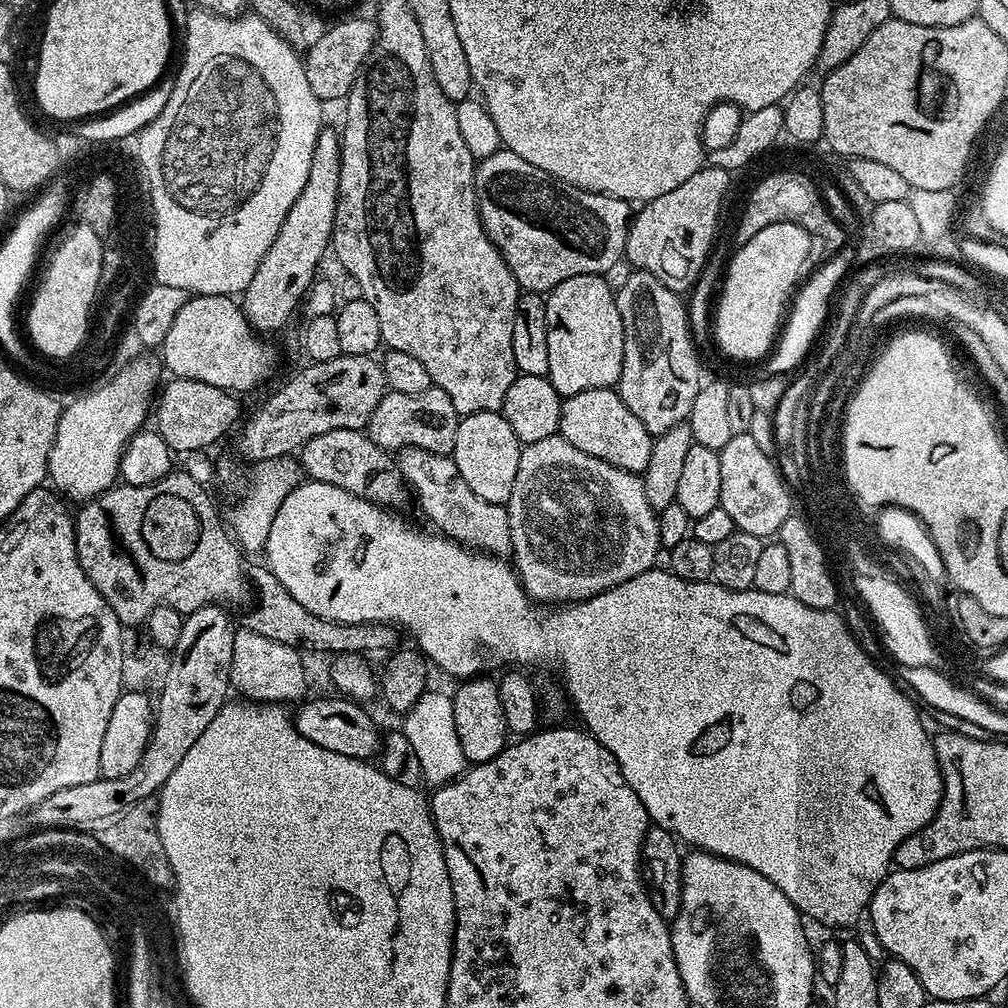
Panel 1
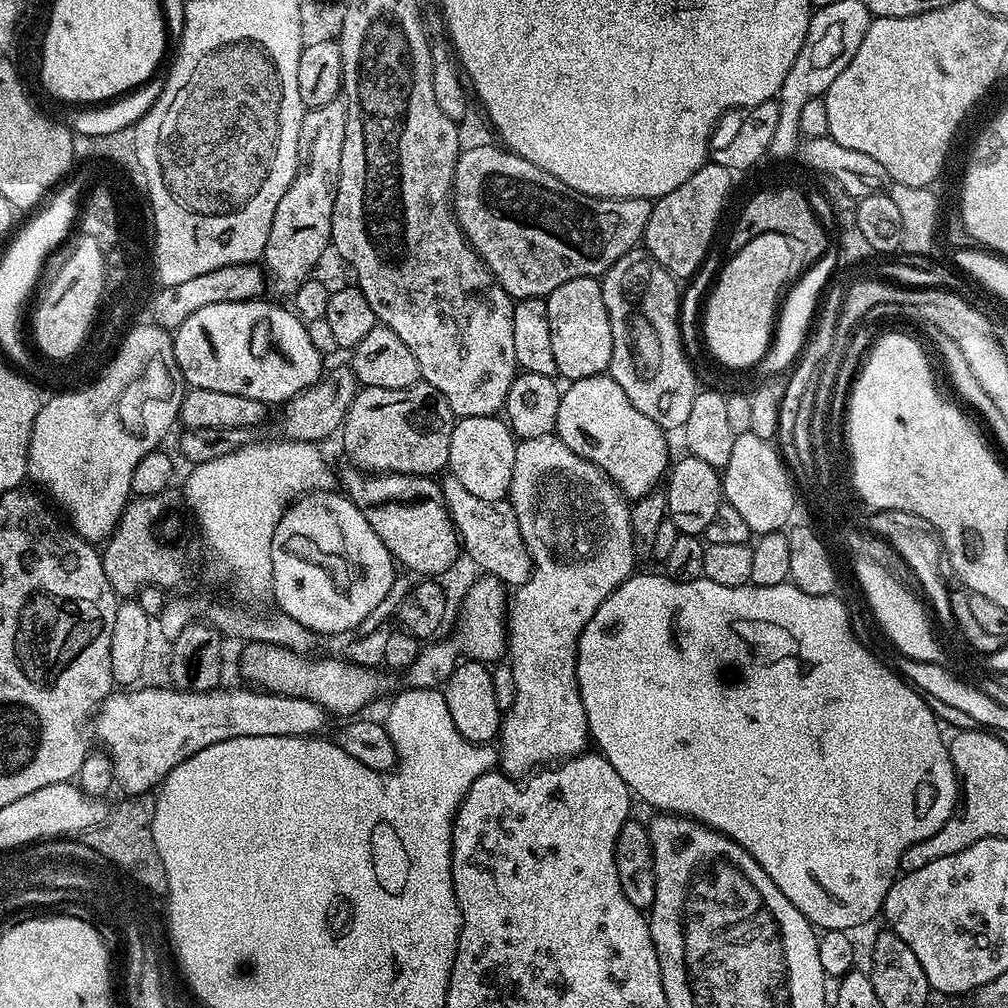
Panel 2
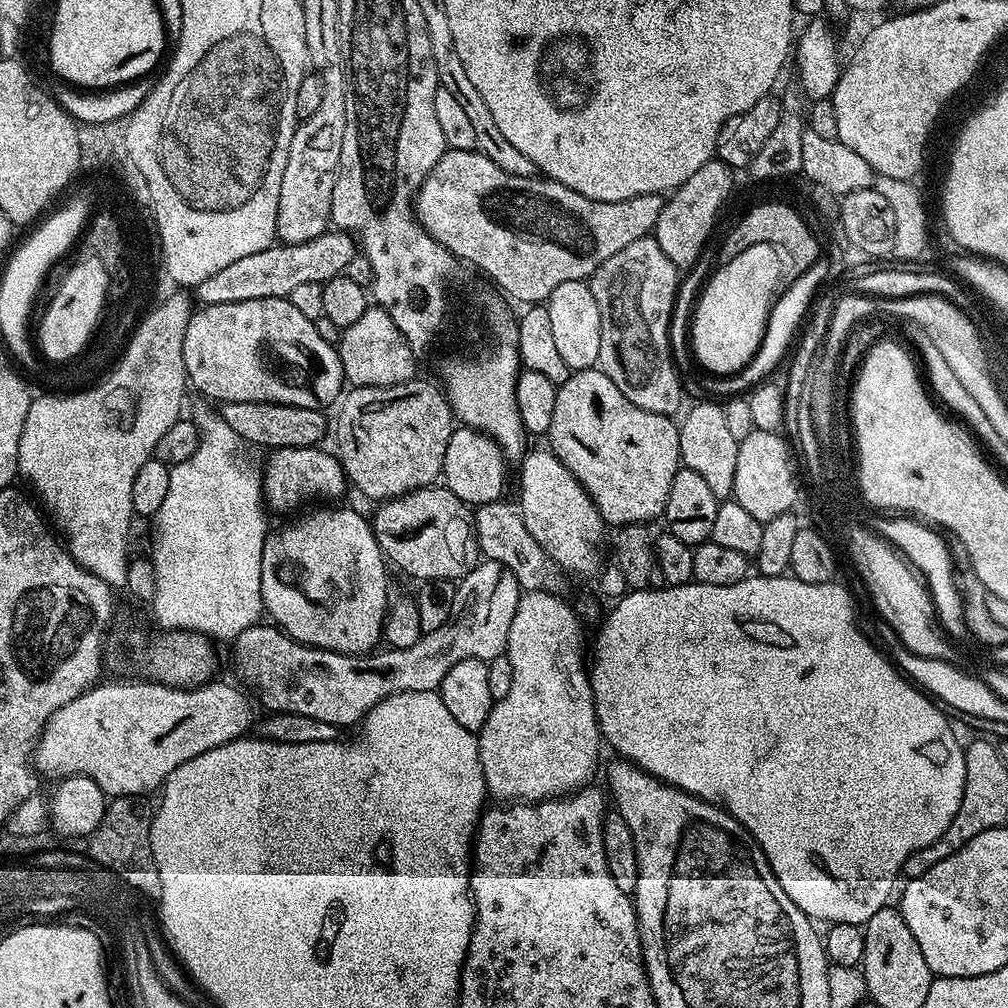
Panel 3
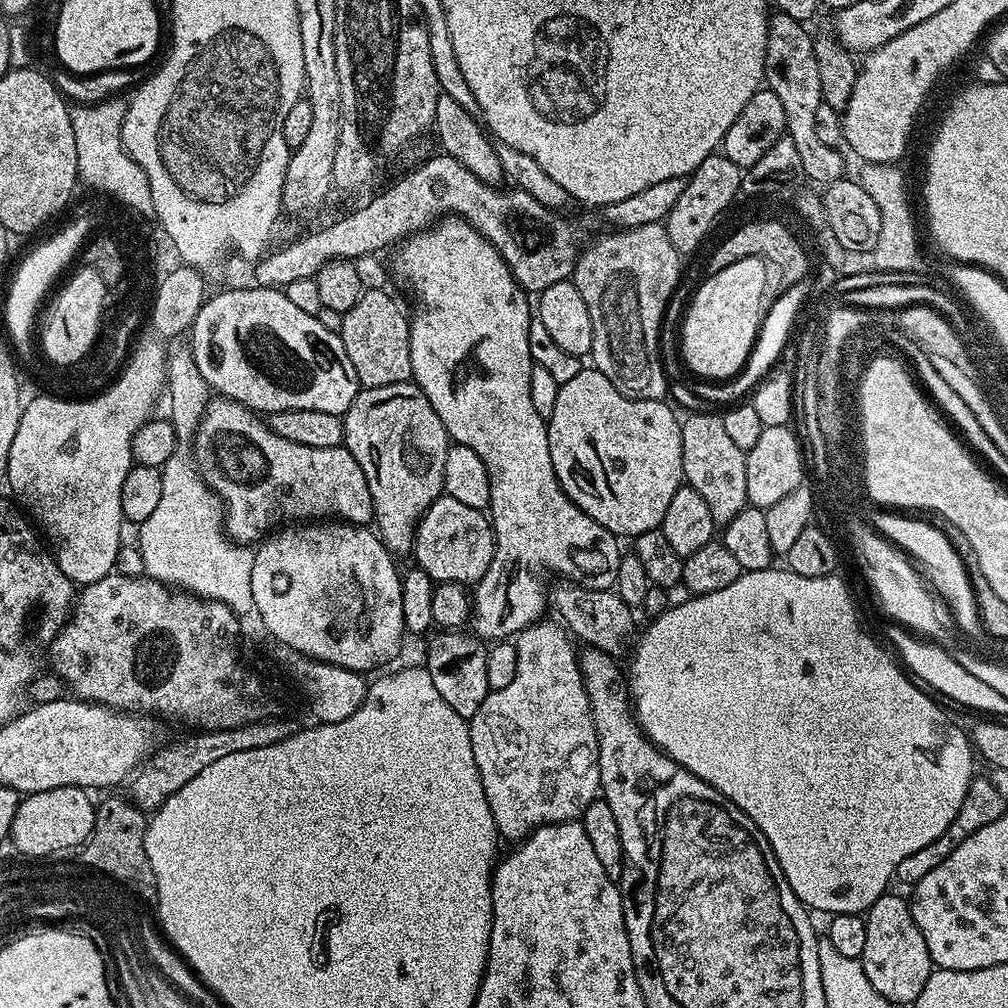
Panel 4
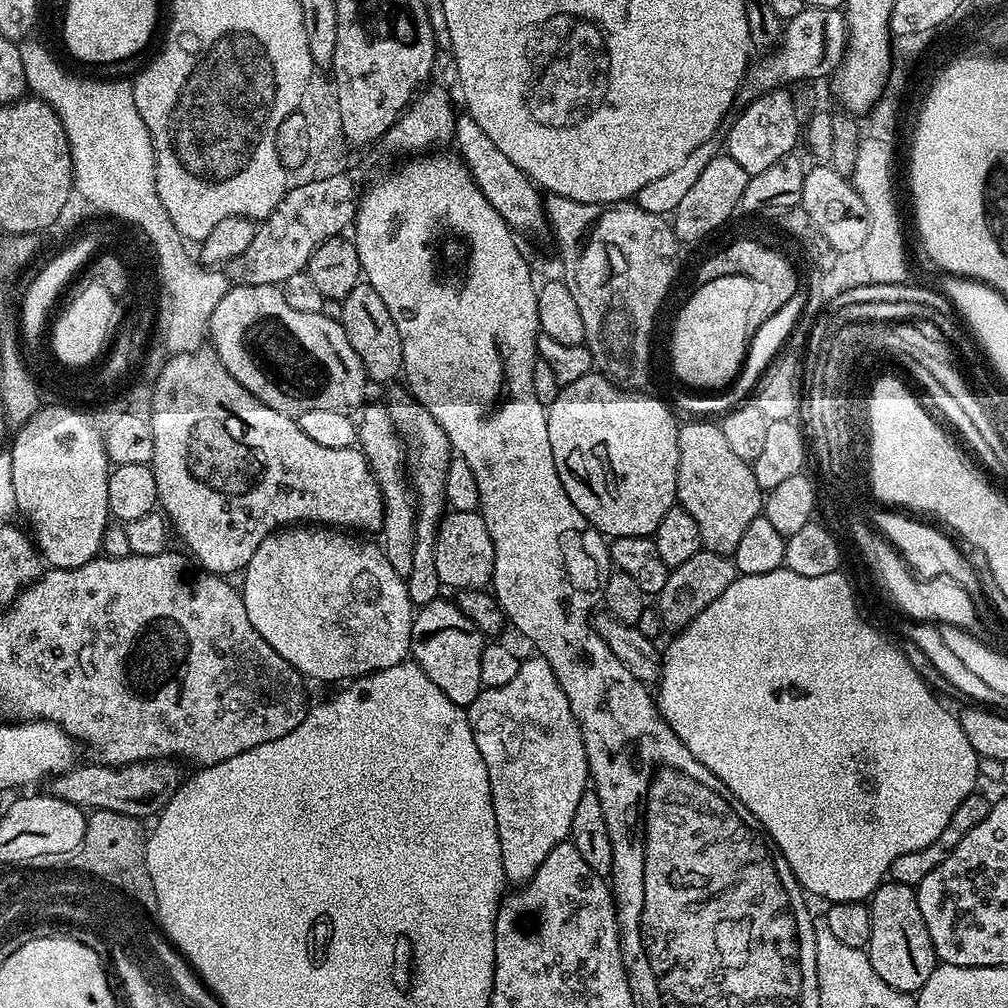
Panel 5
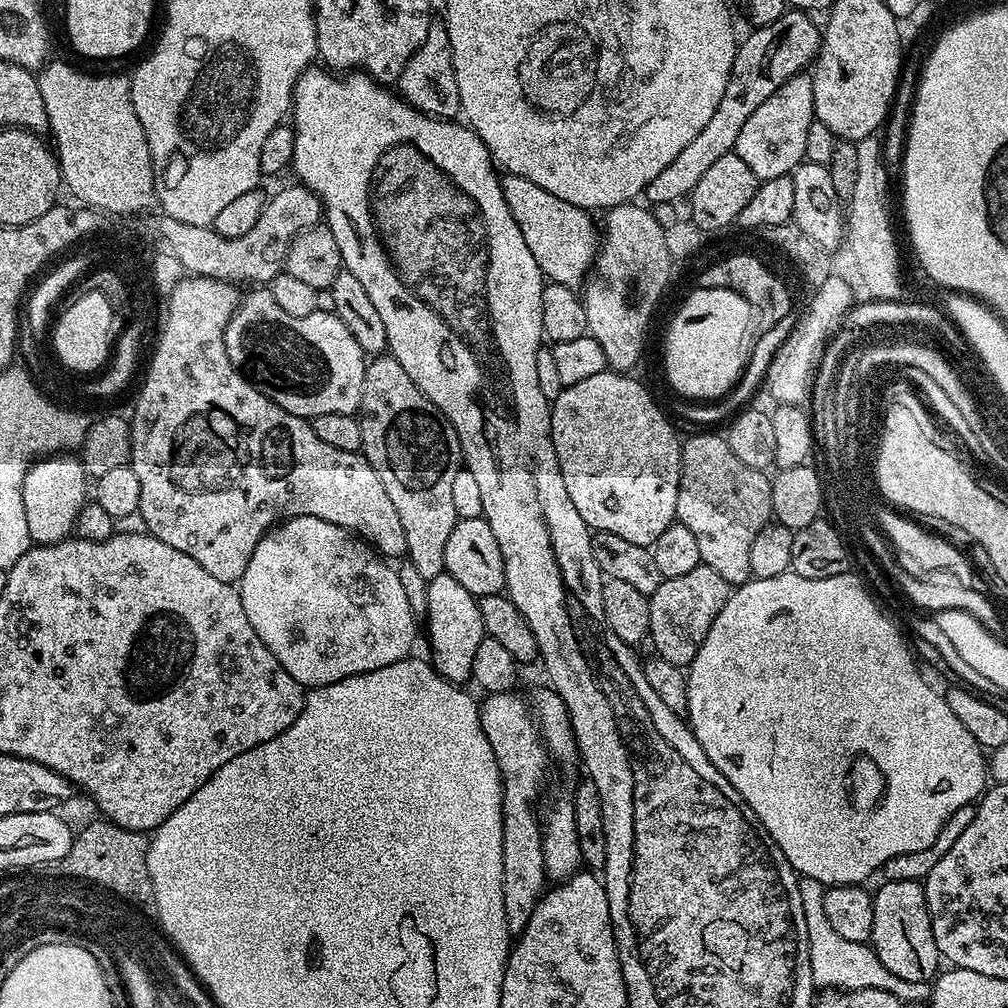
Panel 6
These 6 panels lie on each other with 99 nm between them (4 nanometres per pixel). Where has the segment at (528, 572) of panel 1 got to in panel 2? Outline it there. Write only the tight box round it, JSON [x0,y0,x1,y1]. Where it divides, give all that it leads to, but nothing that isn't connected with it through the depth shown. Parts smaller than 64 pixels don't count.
[498,434,638,778]

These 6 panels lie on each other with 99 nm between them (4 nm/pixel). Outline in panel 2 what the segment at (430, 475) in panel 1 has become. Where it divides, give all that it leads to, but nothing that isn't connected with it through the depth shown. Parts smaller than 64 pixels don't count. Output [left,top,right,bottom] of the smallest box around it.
[442,474,532,586]

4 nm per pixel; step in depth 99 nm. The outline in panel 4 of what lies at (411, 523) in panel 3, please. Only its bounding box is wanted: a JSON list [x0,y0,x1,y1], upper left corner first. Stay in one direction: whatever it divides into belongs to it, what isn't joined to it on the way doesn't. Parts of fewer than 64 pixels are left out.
[414,496,496,586]

